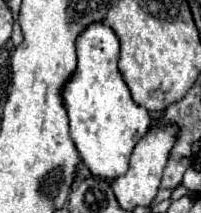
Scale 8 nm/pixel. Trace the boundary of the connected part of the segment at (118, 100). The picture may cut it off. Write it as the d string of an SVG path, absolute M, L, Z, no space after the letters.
M95 21L77 37L77 69L63 87L63 105L69 115L69 137L73 139L81 161L101 179L117 179L129 169L129 155L135 143L151 125L149 111L139 107L129 93L117 67L119 37L105 23Z

